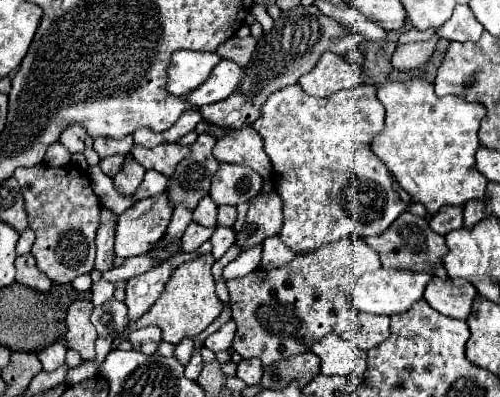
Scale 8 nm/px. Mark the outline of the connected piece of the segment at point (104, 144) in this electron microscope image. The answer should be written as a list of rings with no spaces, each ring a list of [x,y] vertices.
[[[127,135],[123,139],[113,139],[113,137],[95,137],[93,139],[93,149],[99,153],[99,157],[109,157],[115,153],[129,153],[133,147],[133,135]]]

